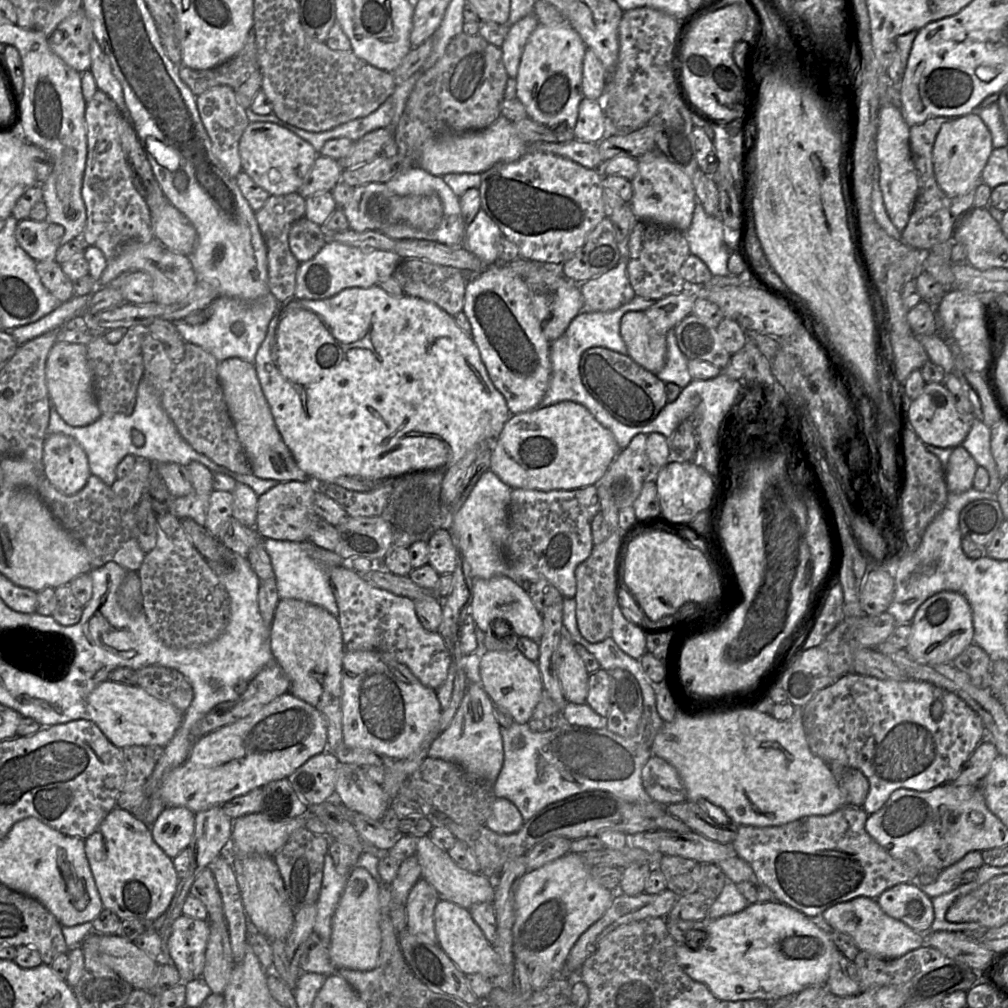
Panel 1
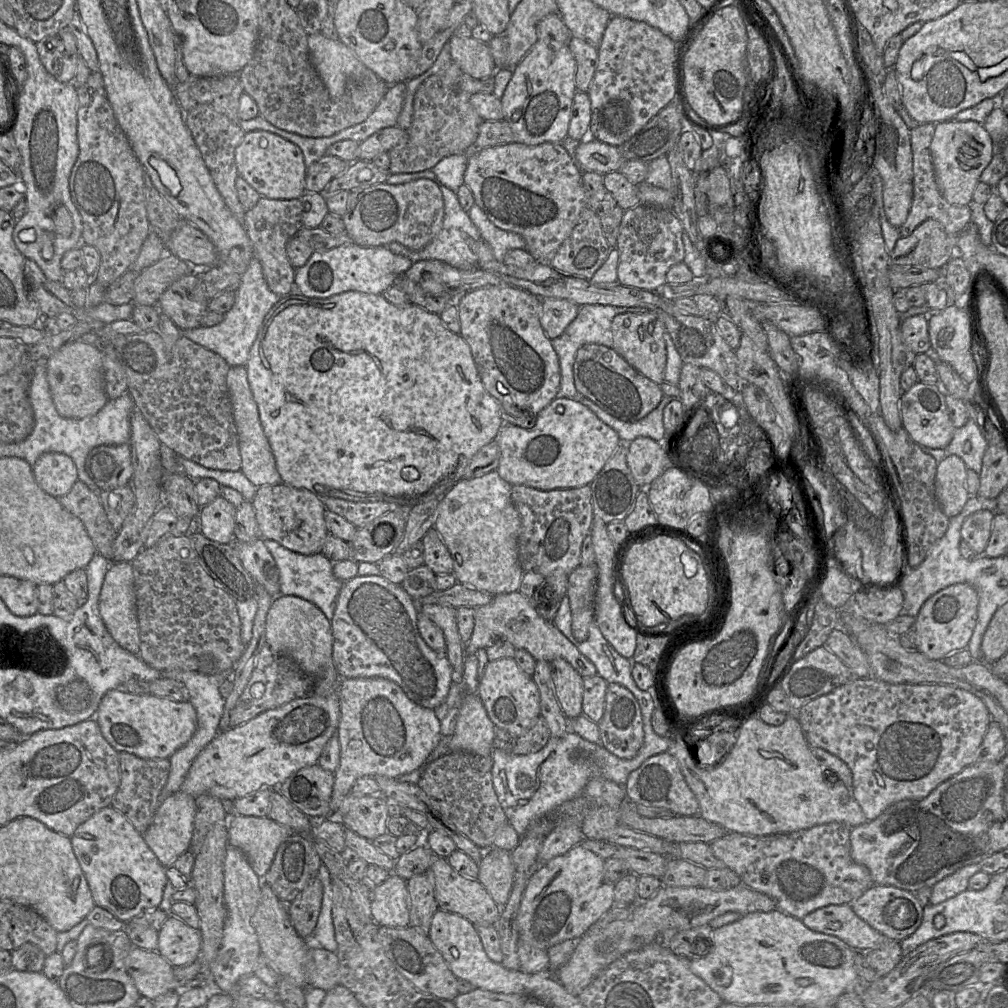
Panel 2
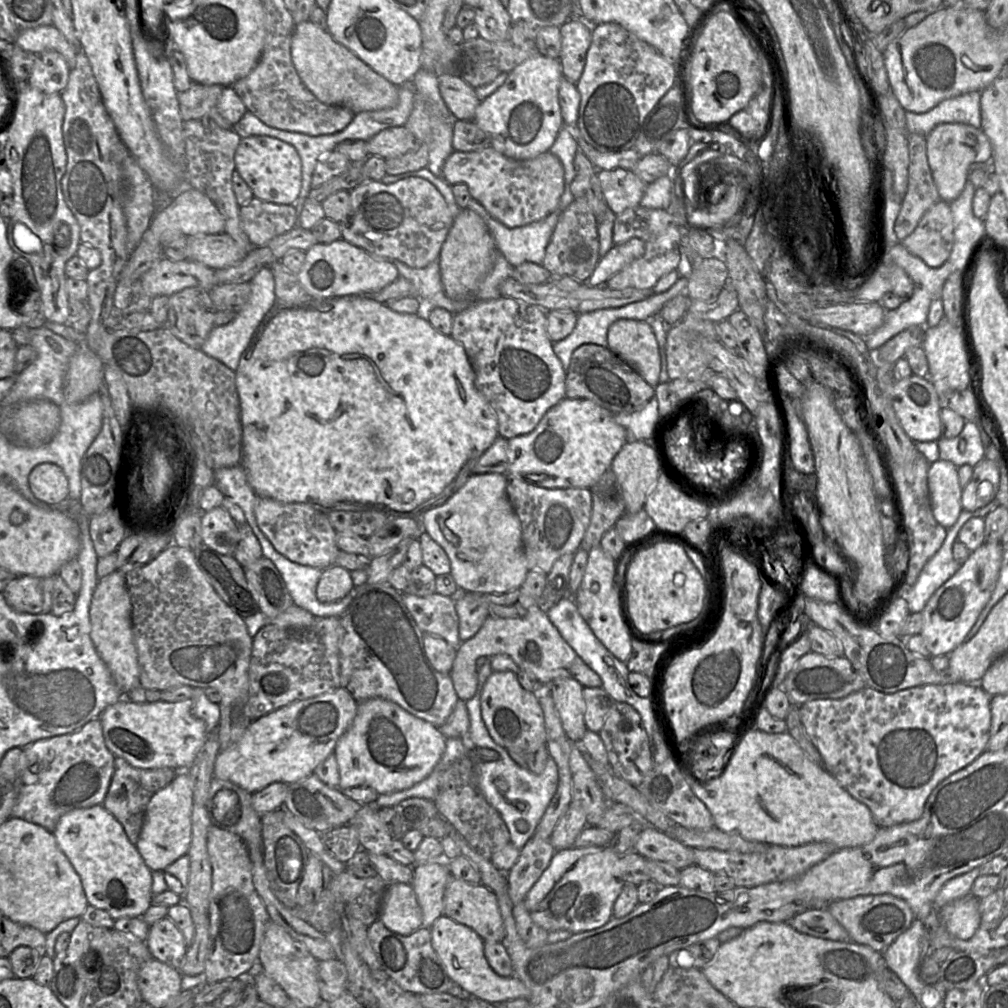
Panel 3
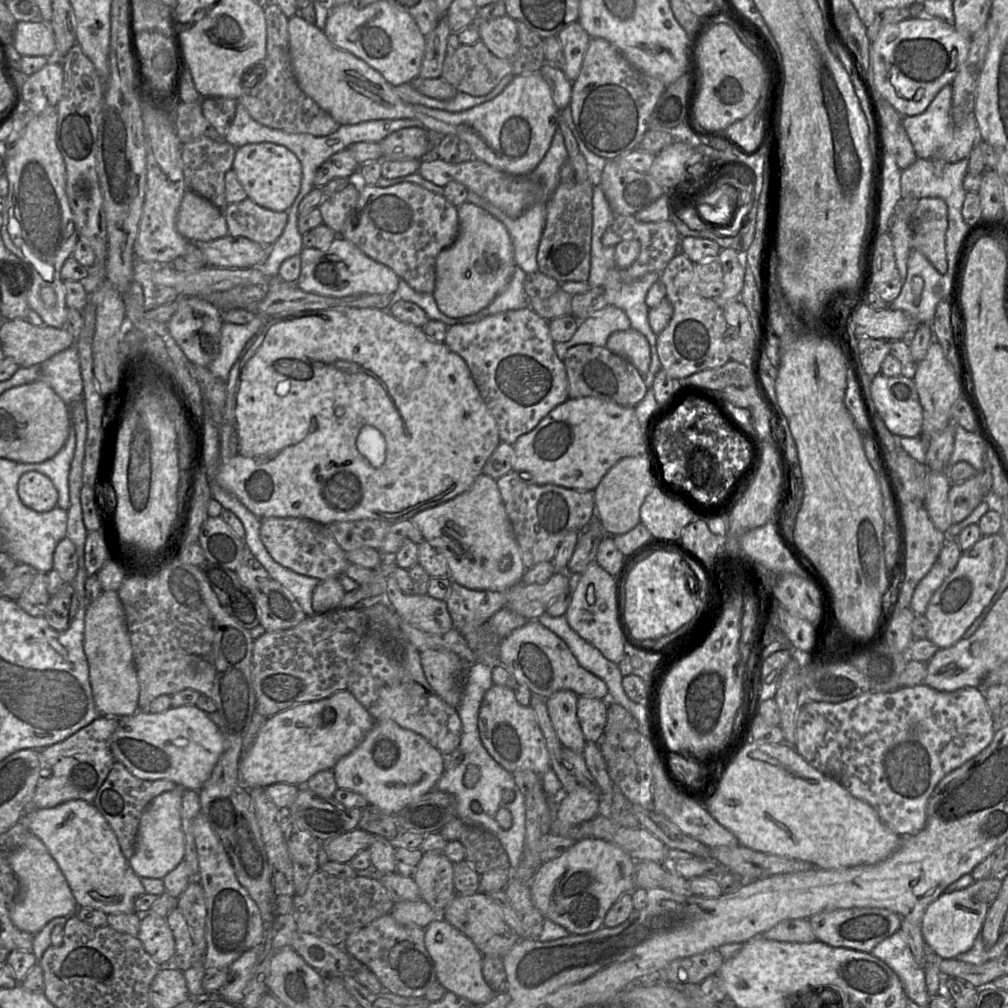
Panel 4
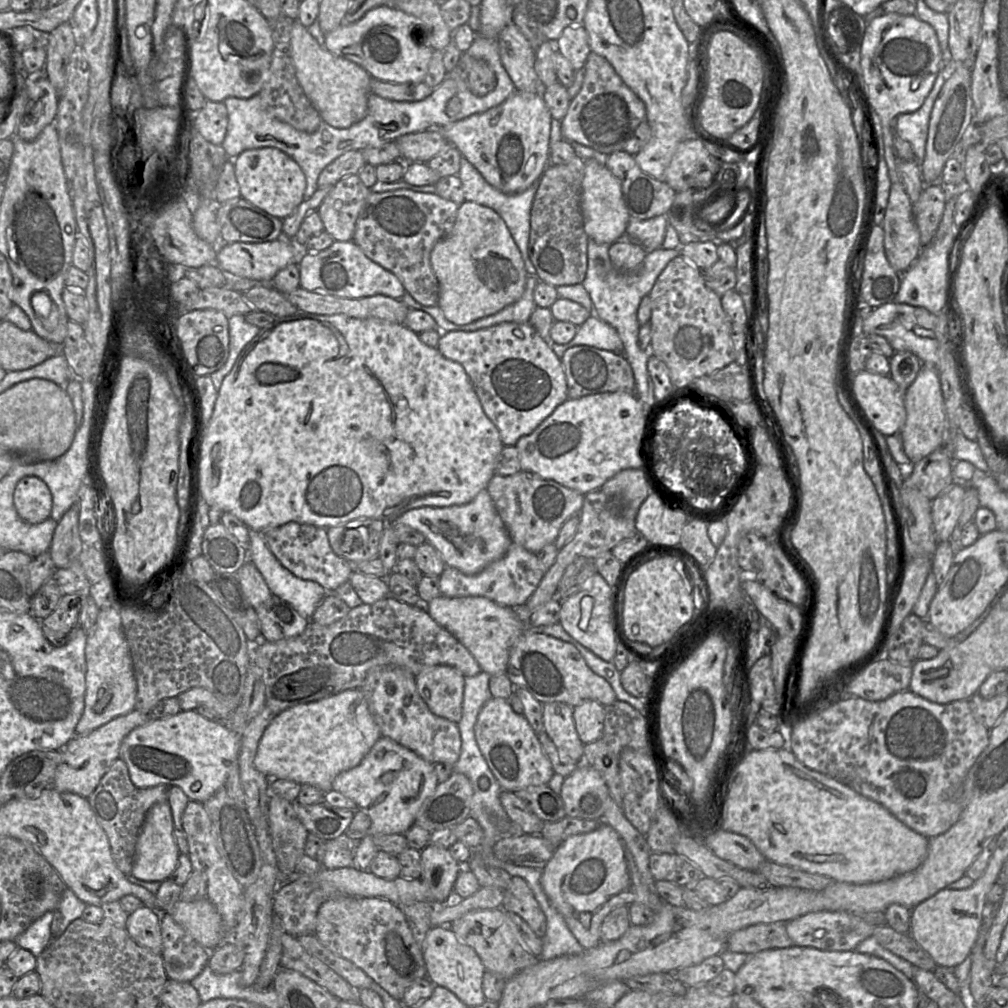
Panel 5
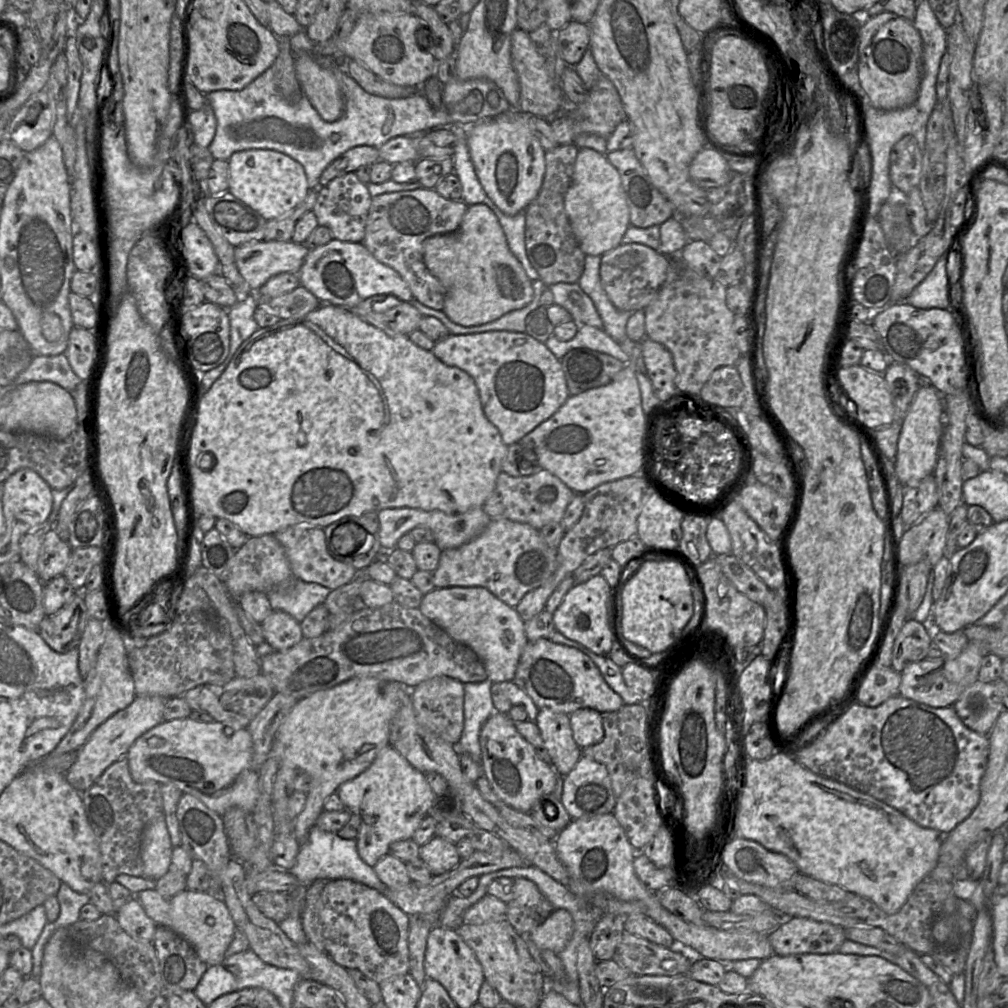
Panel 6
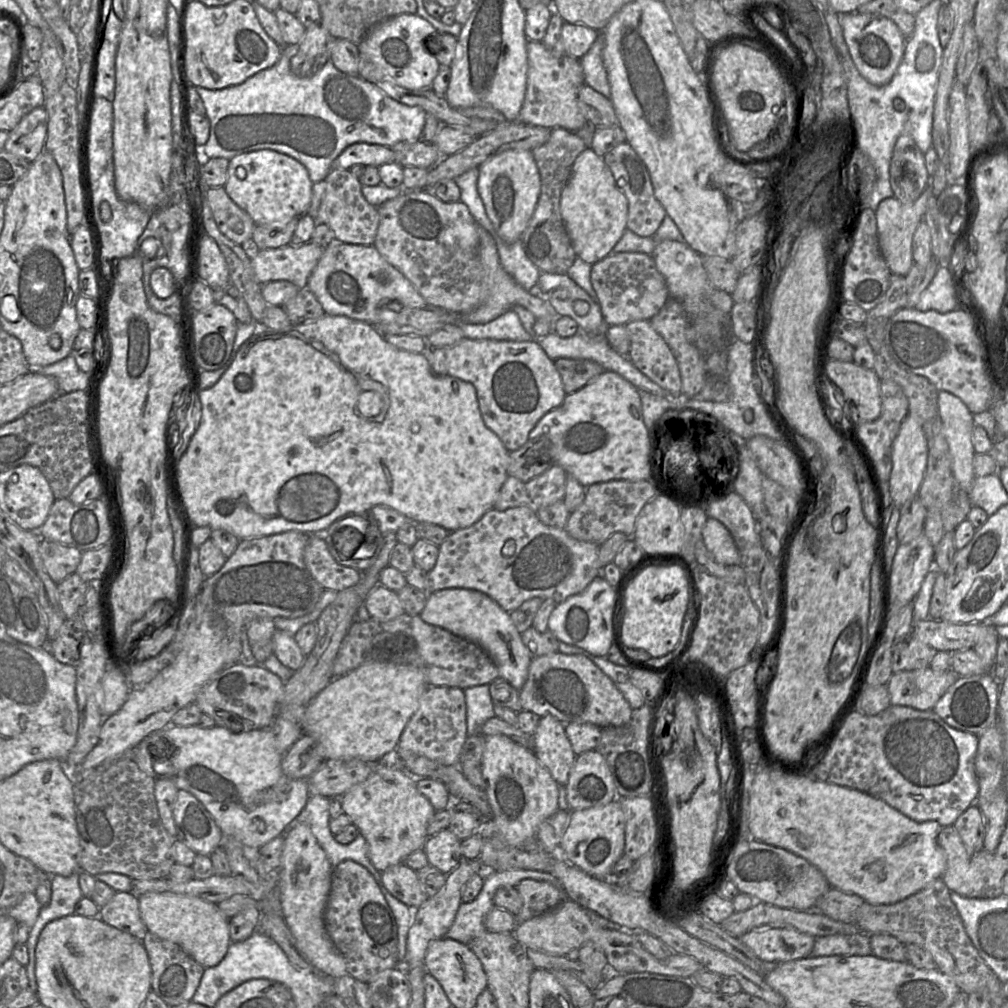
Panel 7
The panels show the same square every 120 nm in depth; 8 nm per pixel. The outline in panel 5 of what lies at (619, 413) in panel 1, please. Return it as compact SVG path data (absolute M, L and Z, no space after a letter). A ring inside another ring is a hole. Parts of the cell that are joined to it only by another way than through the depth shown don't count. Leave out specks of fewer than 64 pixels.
M577 345L565 351L561 362L566 375L569 399L603 392L635 392L633 371L623 354L592 346Z

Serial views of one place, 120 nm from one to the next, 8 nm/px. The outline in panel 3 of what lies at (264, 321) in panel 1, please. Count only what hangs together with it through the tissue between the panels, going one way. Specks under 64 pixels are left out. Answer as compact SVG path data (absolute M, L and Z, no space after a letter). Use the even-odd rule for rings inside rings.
M269 267L260 269L249 283L250 297L243 309L230 323L219 327L214 326L200 347L203 353L217 359L234 372L238 368L240 357L249 344L253 333L276 304L274 277Z

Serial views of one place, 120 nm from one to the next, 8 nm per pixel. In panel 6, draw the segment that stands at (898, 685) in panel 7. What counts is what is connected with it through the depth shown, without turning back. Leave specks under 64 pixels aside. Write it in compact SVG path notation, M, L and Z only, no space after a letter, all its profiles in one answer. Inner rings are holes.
M969 641L956 657L921 660L908 664L901 672L899 695L931 707L953 706L963 691L978 680L982 660L987 651L980 642Z

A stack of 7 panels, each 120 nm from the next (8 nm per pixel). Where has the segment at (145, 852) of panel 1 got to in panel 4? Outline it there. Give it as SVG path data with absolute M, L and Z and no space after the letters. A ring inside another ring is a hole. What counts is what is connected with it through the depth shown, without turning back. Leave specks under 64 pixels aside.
M81 799L70 800L55 807L23 813L18 823L25 825L45 844L63 872L79 908L101 910L107 915L135 913L135 900L146 890L130 861L123 855L115 833L93 803Z

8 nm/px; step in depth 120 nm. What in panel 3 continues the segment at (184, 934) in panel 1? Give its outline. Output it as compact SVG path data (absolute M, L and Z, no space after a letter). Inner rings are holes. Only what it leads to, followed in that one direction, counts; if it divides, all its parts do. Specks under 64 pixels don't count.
M165 917L150 926L146 945L153 958L179 969L188 946L176 924Z

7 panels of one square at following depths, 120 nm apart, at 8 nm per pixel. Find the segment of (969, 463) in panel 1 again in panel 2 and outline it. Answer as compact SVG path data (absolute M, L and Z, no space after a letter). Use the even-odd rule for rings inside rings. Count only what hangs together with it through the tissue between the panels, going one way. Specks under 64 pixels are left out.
M948 454L938 463L935 477L936 498L948 518L958 515L970 497L966 486L967 471L964 461L954 454Z

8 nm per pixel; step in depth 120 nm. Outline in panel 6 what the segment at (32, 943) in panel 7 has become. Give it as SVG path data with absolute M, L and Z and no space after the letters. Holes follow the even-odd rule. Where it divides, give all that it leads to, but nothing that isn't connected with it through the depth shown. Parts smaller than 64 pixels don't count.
M61 883L59 891L56 895L60 905L60 914L56 921L47 922L37 943L33 947L33 969L31 976L38 979L41 974L42 959L44 955L44 947L52 934L60 928L68 928L81 919L81 908L90 903L89 894L74 891L66 883Z

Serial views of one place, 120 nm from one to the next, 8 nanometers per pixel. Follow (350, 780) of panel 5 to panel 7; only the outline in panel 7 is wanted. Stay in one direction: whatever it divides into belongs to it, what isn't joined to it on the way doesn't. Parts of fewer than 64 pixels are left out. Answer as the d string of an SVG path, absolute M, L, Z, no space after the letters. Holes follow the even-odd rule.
M389 759L378 760L372 774L363 782L353 786L341 798L342 811L352 820L368 844L368 857L379 872L392 865L404 863L404 859L412 852L424 847L427 835L427 826L436 810L431 802L417 789L417 778L405 770L392 766Z

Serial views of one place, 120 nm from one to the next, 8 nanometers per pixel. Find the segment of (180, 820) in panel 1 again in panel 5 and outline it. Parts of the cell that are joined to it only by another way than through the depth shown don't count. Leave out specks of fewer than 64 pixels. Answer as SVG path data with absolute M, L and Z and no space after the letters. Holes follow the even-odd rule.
M167 801L154 804L147 812L138 835L132 875L143 881L162 882L177 866L180 851L174 837L173 816Z

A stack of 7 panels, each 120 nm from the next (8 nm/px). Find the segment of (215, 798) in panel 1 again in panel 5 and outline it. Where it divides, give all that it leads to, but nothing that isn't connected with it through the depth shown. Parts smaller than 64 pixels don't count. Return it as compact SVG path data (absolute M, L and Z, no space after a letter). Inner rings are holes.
M348 689L277 714L261 737L254 763L270 779L309 784L326 793L336 776L356 767L381 736L363 691Z

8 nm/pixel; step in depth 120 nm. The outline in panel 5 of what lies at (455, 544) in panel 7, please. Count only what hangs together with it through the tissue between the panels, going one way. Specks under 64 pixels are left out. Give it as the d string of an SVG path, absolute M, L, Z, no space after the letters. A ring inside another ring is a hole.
M512 543L502 558L491 563L475 575L466 575L458 569L446 565L443 573L439 576L439 588L441 595L449 598L481 596L506 607L523 607L537 589L544 575L545 571L543 571L536 553L529 552L523 547Z

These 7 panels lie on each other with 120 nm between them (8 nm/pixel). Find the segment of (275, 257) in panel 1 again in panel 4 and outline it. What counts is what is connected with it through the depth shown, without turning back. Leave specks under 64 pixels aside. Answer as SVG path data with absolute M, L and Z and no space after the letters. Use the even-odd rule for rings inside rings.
M251 199L228 204L223 209L228 235L244 237L264 246L272 246L282 234L288 219L287 212L263 208Z

